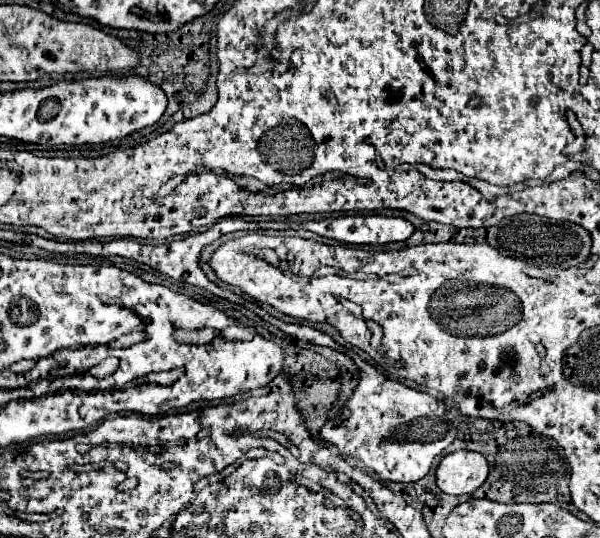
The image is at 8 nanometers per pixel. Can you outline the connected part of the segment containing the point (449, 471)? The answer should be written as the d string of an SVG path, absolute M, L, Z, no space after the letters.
M457 450L447 454L437 466L437 486L445 494L471 494L489 476L489 464L483 454L473 450Z

